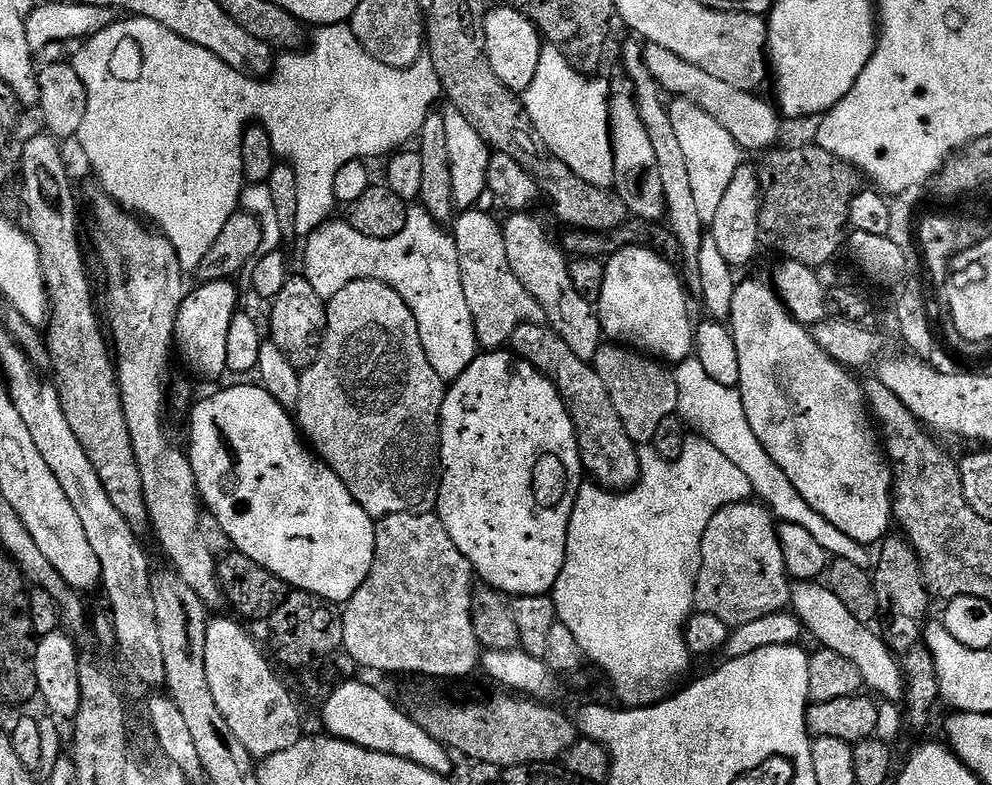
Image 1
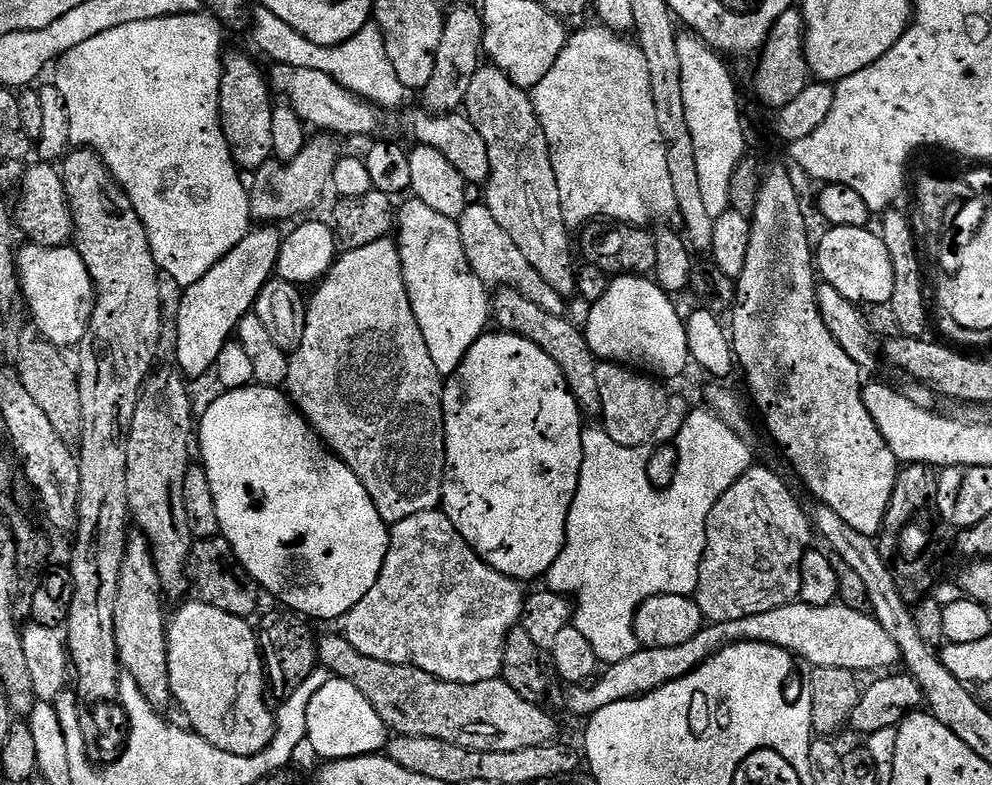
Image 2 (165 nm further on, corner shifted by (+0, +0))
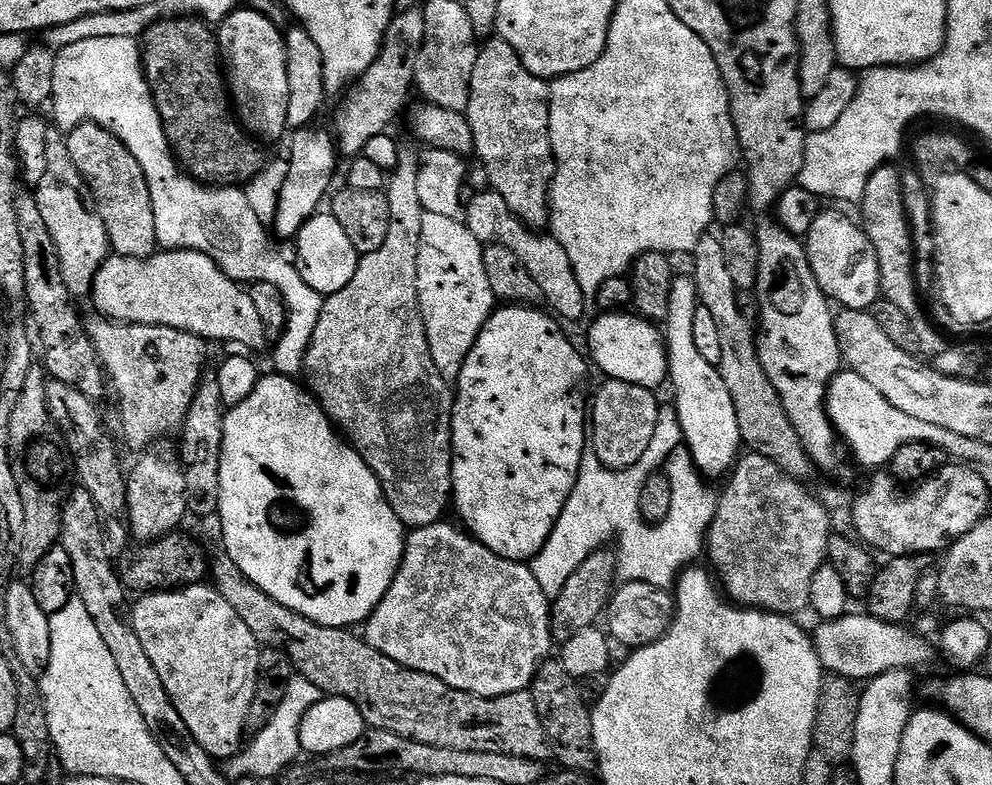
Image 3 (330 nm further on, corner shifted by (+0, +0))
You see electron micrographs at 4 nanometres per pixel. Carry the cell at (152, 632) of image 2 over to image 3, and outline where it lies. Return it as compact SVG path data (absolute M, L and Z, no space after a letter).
M148 450L136 465L132 472L127 473L128 482L128 507L126 517L132 527L133 541L141 545L150 544L153 540L160 540L164 536L170 536L181 527L184 516L189 515L188 495L186 494L186 478L184 469L175 455L168 452L156 452L160 450Z

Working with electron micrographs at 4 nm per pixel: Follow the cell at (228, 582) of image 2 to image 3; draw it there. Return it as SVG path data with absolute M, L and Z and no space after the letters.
M177 530L170 536L164 536L160 540L153 540L150 544L143 546L132 546L129 552L124 552L118 556L118 571L120 581L124 584L125 589L132 594L151 594L161 590L179 590L187 588L189 584L201 583L209 575L210 560L204 552L188 536L183 536L183 531Z

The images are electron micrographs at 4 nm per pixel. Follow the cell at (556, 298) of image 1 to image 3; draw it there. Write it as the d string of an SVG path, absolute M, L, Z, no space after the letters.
M499 38L483 41L476 54L474 74L470 78L470 102L466 109L470 130L474 134L474 156L484 163L484 168L488 171L491 191L502 194L502 198L506 198L506 206L510 206L514 215L533 230L549 227L550 193L552 179L556 177L556 157L552 155L550 142L549 91L549 81L530 74L530 70L522 66L522 58L518 58L514 46Z

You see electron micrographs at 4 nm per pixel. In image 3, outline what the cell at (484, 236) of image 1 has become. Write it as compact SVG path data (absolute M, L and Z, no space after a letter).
M491 190L477 191L474 200L466 206L466 223L470 234L474 234L474 238L478 238L481 244L506 246L518 254L526 270L534 274L534 282L542 286L547 307L561 321L583 318L586 301L582 286L578 286L578 278L574 278L574 266L570 266L566 250L562 250L562 246L550 234L541 234L525 226L510 210L510 206L506 206L506 198L502 198L502 194Z

